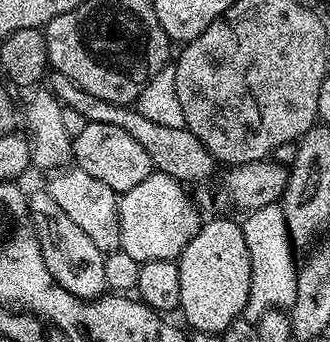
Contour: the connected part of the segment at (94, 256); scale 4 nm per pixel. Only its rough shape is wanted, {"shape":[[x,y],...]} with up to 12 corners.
{"shape":[[46,190],[27,197],[55,282],[82,300],[108,291],[105,253]]}

